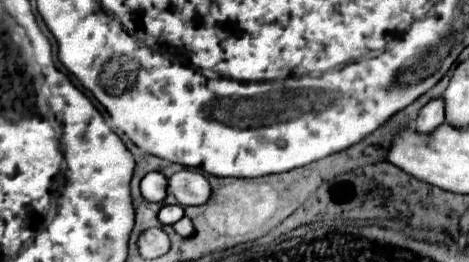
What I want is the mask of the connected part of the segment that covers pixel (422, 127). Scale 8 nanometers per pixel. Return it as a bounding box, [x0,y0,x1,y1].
[416,99,444,135]

